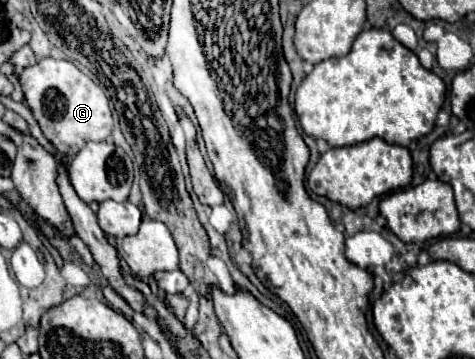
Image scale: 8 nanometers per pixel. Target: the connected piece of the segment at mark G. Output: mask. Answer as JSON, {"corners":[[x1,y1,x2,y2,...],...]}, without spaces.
{"corners":[[44,57,36,65,26,67,18,81,22,85,26,105,34,113,46,139,64,155,74,157,88,141,106,141,112,133,114,119,104,91,84,75,72,61]]}

